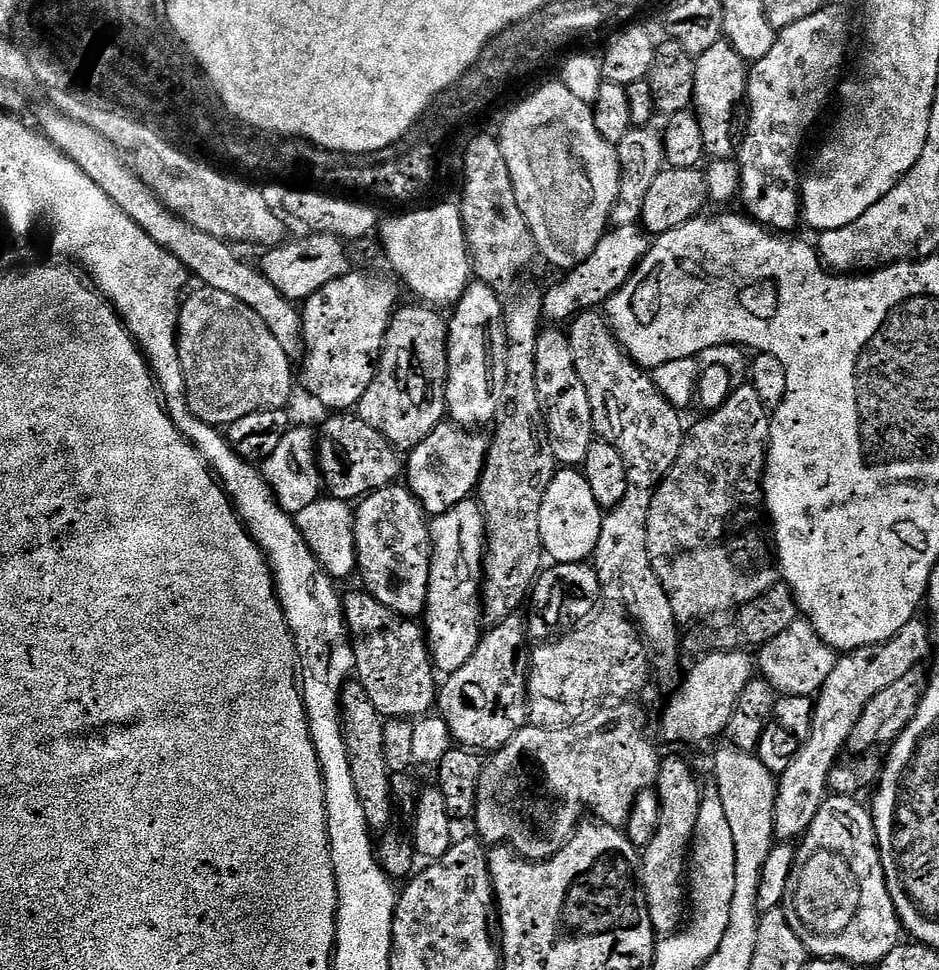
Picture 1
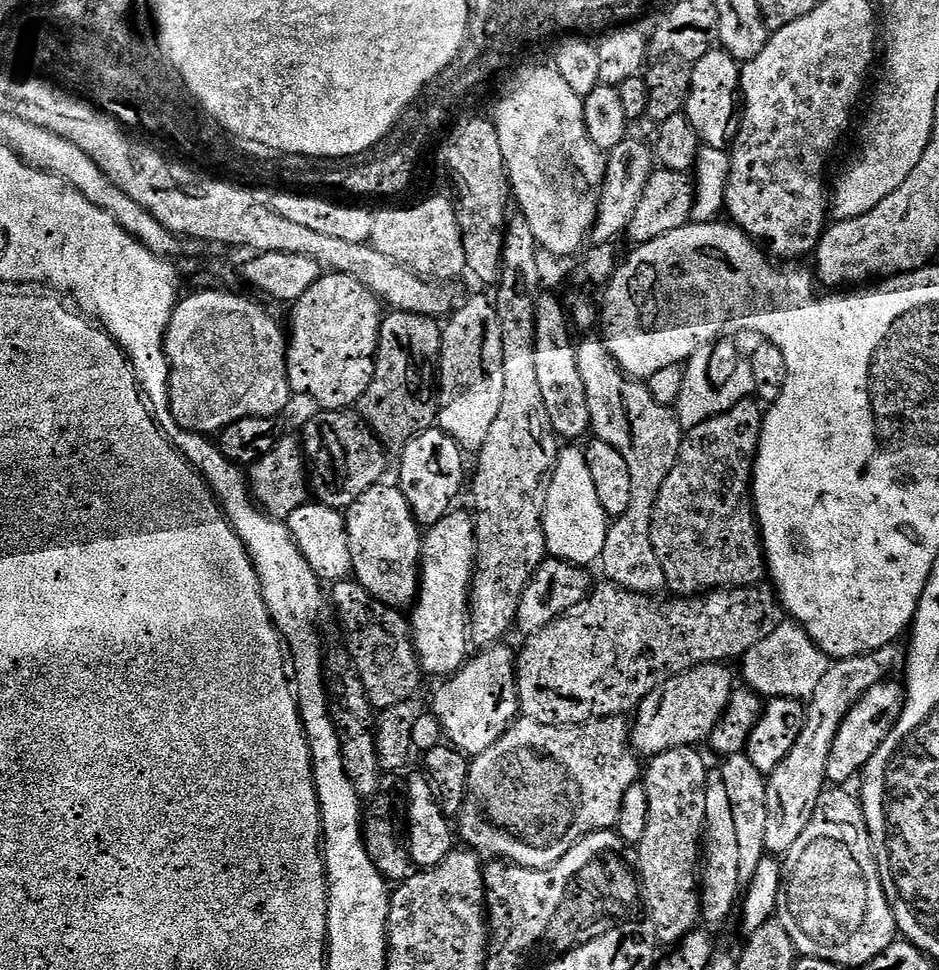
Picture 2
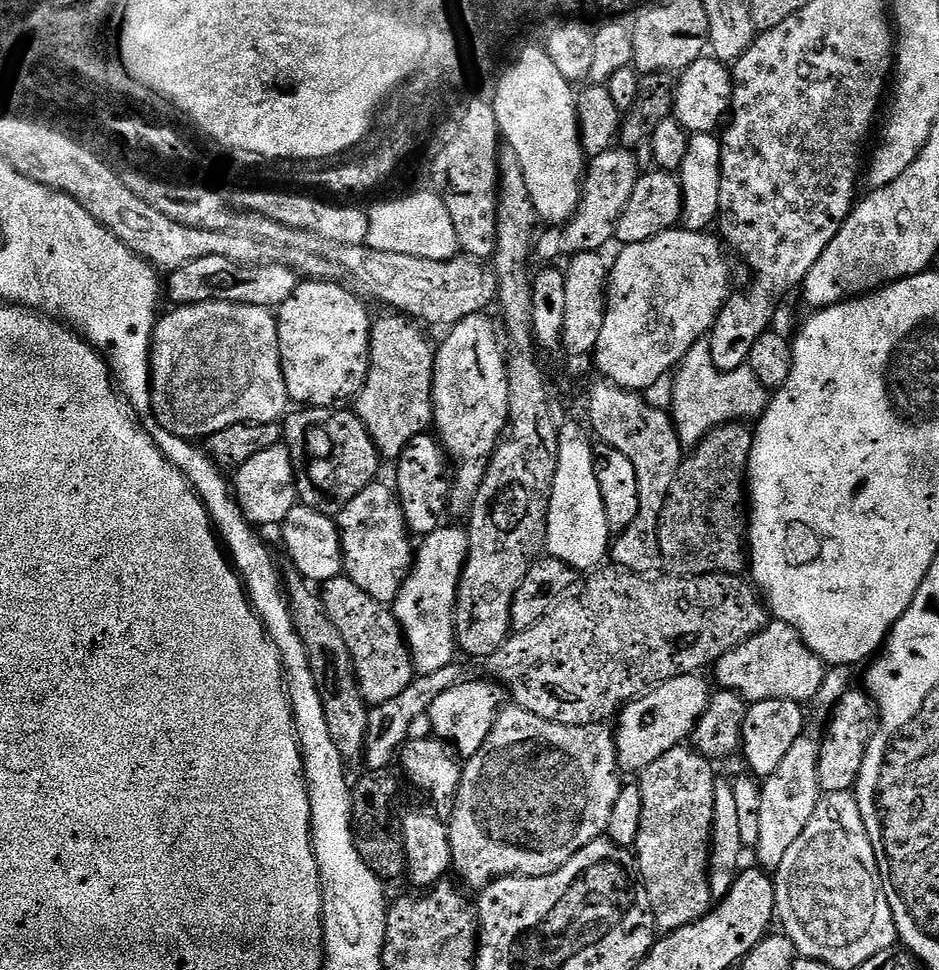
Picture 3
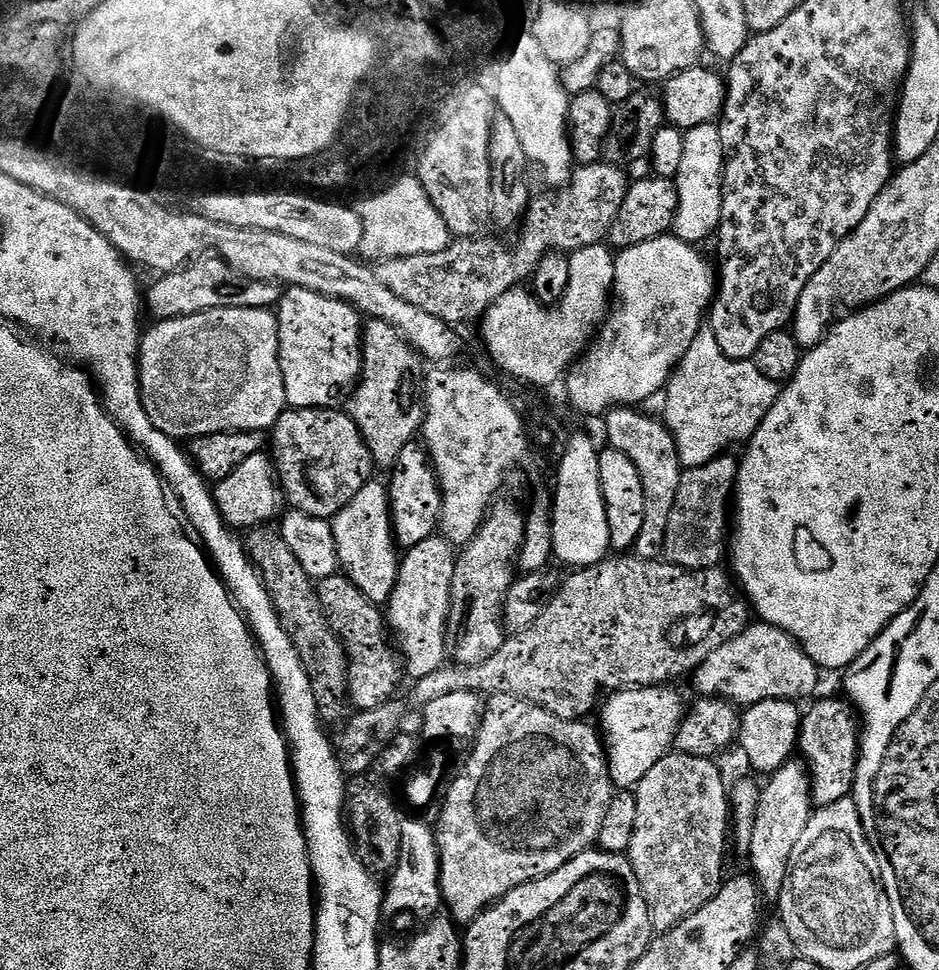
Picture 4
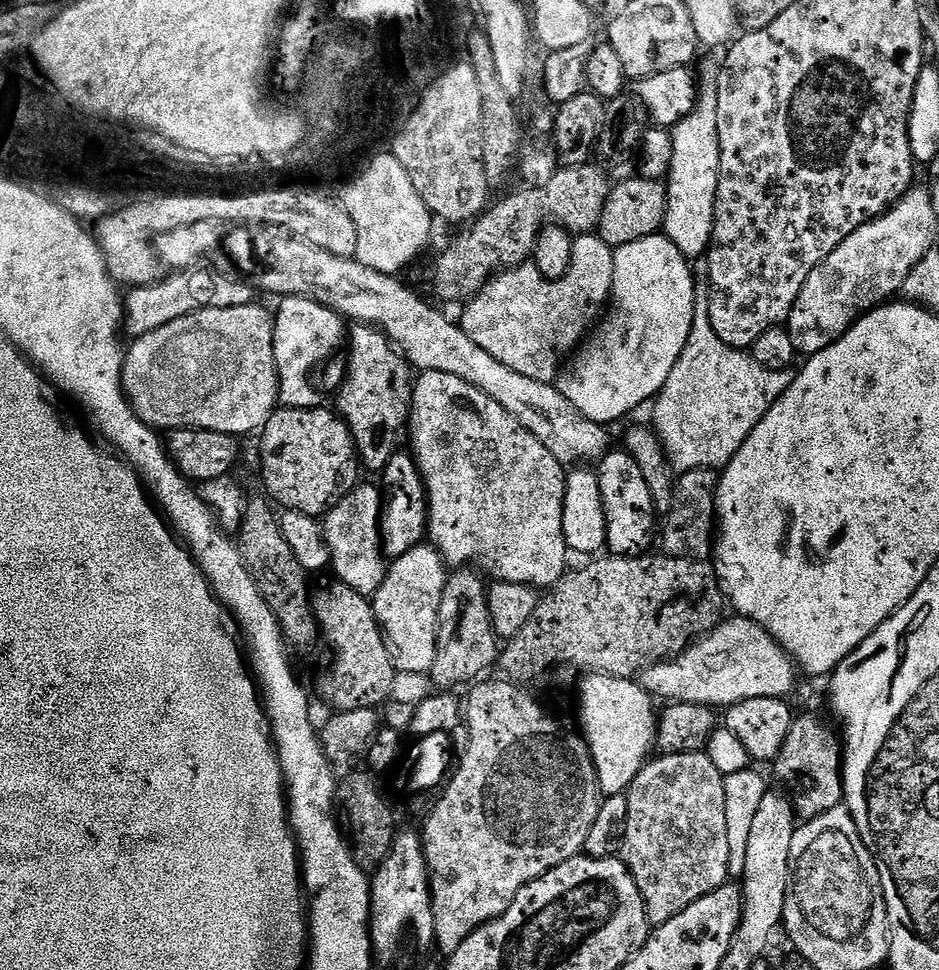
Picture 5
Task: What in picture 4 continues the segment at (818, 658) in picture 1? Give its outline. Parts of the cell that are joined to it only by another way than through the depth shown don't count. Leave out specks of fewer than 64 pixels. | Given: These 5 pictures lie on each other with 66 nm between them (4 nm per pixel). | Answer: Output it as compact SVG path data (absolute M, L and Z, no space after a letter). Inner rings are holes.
M763 622L749 623L748 627L734 638L730 638L722 648L710 653L700 665L695 668L696 688L701 697L718 696L721 700L730 700L737 706L747 706L766 702L767 700L793 700L803 701L803 696L808 696L820 684L821 669L809 658L806 650L790 634L786 634L773 624Z

